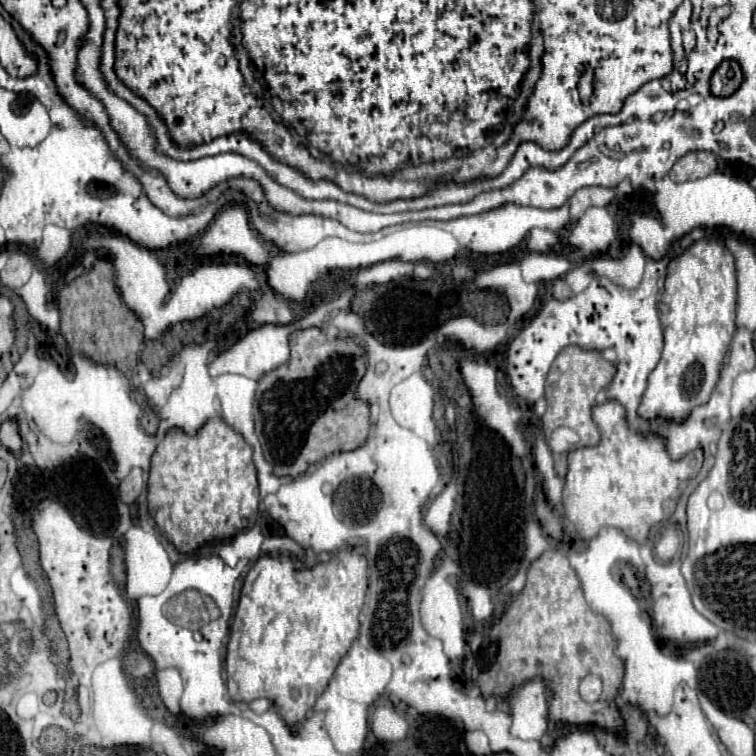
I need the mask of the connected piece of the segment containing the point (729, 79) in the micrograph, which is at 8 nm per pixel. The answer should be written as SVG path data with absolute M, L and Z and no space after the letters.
M723 60L711 76L711 94L731 96L741 86L741 80L743 80L741 66L735 60Z

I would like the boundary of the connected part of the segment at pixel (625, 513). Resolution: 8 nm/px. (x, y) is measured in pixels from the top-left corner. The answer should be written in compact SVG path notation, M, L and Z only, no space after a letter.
M617 400L593 406L593 420L599 426L601 442L591 448L569 452L569 470L563 492L565 516L575 524L583 538L597 536L603 526L615 526L629 538L645 542L649 528L673 514L687 482L701 470L703 450L697 448L687 456L673 460L661 434L633 432L629 428L625 406Z

